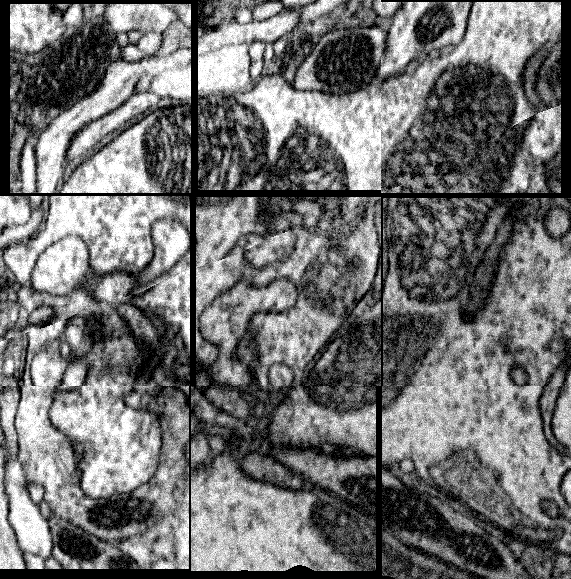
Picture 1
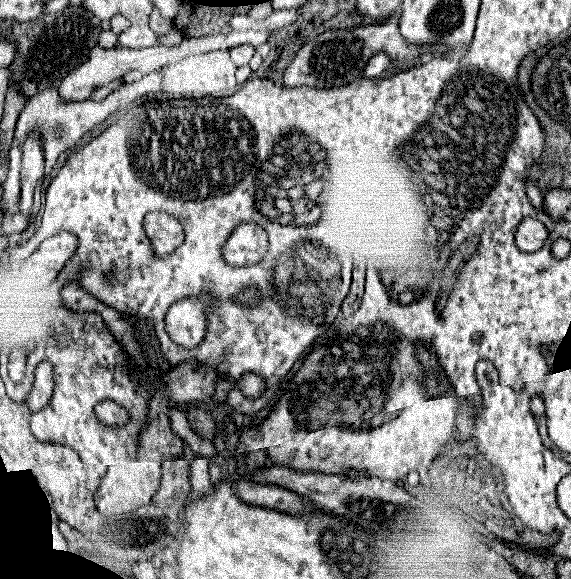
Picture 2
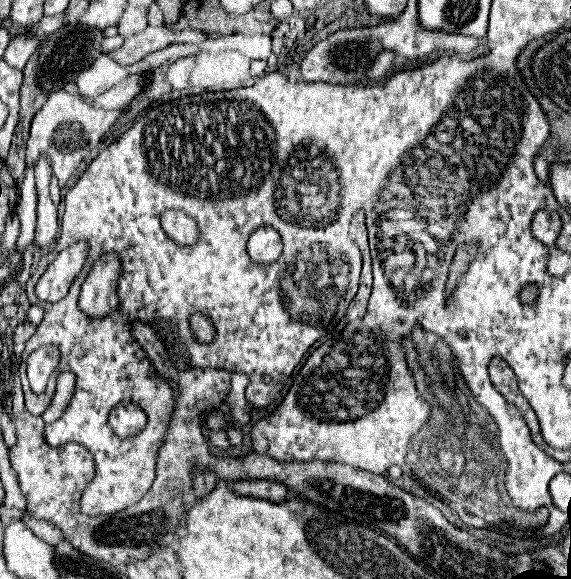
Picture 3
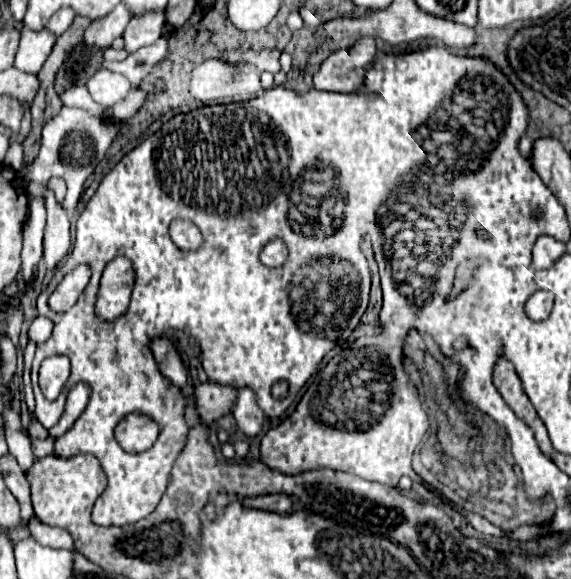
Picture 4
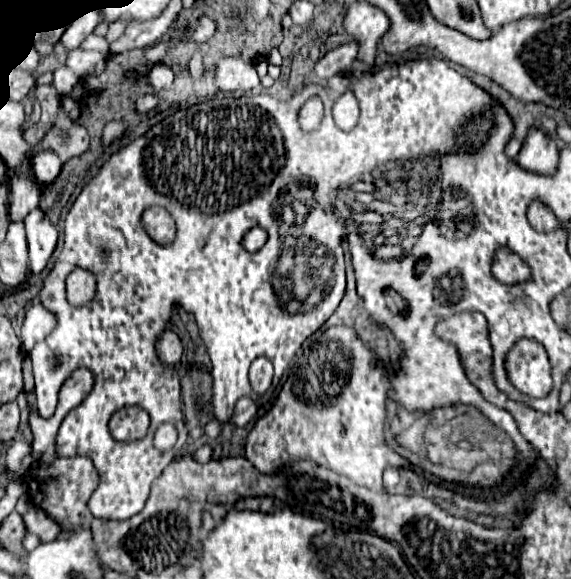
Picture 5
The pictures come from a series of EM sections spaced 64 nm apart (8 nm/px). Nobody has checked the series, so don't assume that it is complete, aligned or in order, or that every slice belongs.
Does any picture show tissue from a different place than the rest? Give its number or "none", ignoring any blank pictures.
none

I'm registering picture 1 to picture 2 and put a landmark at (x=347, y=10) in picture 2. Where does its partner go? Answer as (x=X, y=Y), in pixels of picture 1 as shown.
(x=356, y=12)

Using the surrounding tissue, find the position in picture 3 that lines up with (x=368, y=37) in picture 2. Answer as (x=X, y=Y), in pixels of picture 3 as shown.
(x=381, y=36)

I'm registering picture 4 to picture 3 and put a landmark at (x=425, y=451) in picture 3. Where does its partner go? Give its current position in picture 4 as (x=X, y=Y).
(x=435, y=462)

